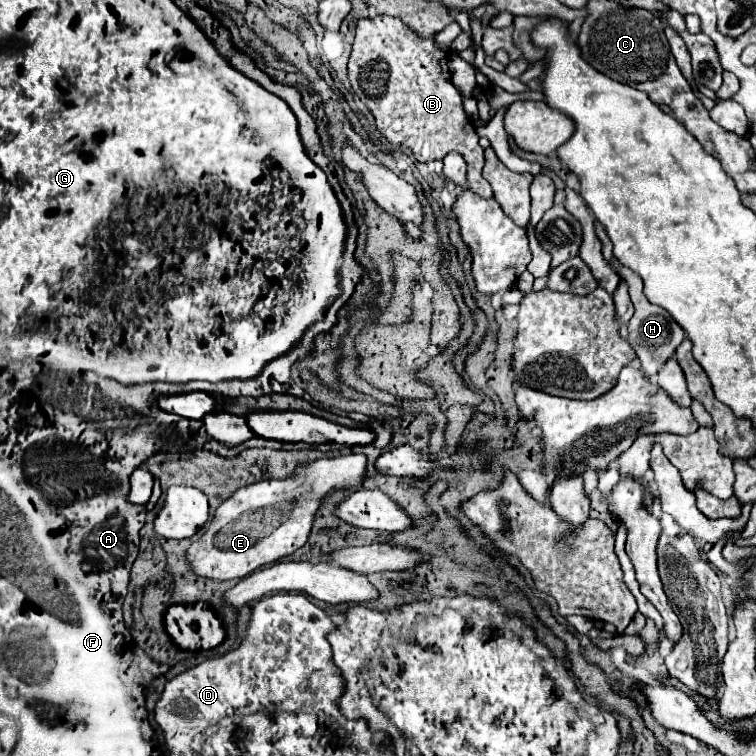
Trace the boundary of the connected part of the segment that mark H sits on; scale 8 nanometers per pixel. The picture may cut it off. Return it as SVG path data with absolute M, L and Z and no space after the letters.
M614 259L610 261L610 267L626 281L628 293L630 293L630 299L632 299L632 305L634 305L634 315L628 321L628 343L630 343L630 347L634 347L634 353L640 361L640 367L642 367L644 375L648 379L654 379L658 369L666 363L666 359L670 359L674 355L676 347L682 343L684 331L662 307L648 303L648 299L642 293L642 279L638 279L638 275L634 271L626 269L624 265L618 265Z

